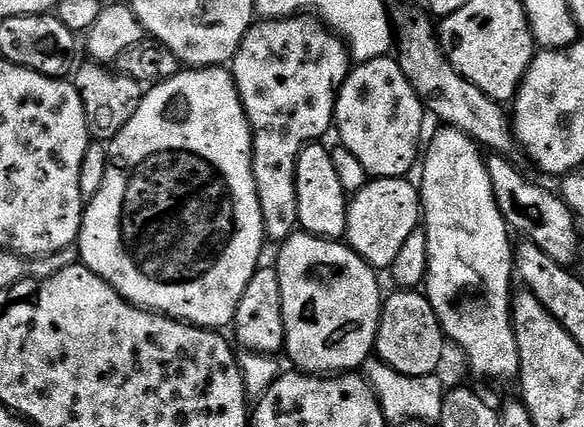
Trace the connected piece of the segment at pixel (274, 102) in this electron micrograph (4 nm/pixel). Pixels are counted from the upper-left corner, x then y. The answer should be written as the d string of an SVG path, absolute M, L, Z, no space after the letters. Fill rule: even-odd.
M293 16L291 18L279 18L277 20L260 20L252 25L246 32L242 44L238 48L230 69L236 80L236 87L240 93L240 99L244 110L248 114L248 122L252 126L252 171L254 172L254 184L258 188L258 200L262 208L262 220L264 221L264 232L269 243L279 244L285 242L290 235L298 230L298 192L296 191L296 165L300 159L300 153L305 146L315 143L327 130L331 131L336 117L336 96L344 86L354 62L344 45L344 39L335 30L324 25L323 21L316 16Z

